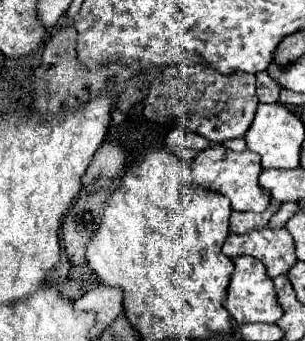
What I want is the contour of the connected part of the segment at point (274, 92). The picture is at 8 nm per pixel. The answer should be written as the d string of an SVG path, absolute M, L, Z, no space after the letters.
M256 72L256 94L260 102L278 102L280 84L268 72Z

